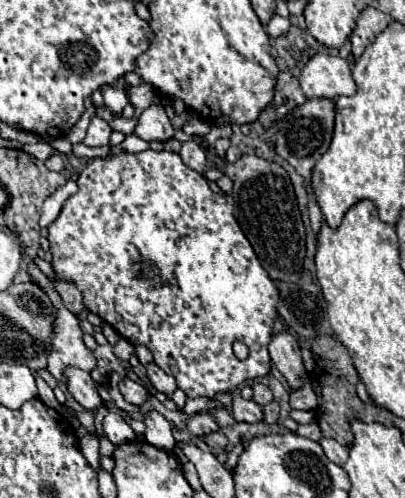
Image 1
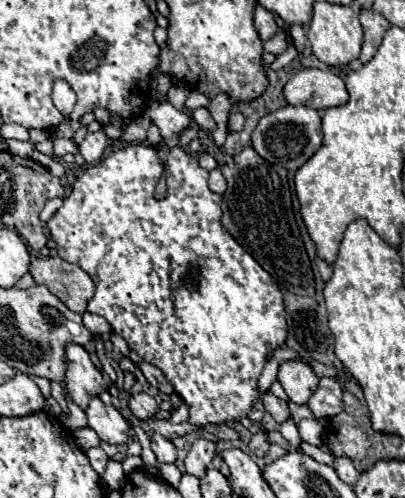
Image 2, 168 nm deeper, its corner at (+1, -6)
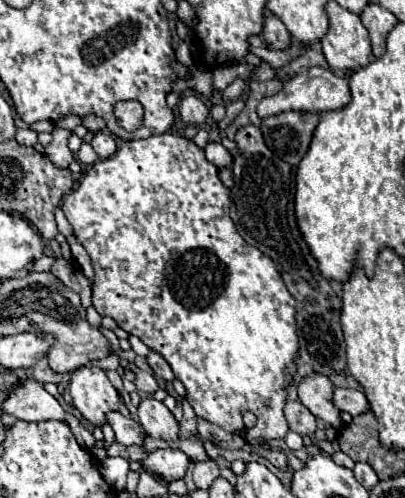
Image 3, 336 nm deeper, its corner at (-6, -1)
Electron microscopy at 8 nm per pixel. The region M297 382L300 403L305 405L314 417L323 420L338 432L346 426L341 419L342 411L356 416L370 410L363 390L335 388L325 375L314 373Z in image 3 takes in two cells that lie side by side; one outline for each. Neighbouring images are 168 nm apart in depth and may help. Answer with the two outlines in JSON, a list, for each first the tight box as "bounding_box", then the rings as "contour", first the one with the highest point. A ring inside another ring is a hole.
[{"bounding_box":[297,373,346,432],"contour":[[[314,373],[297,381],[300,403],[305,405],[313,416],[323,420],[338,432],[344,430],[346,424],[341,419],[341,411],[333,402],[334,389],[331,380],[325,375]]]},{"bounding_box":[333,388,370,416],"contour":[[[353,388],[334,389],[333,402],[342,412],[350,413],[352,416],[361,415],[370,410],[369,401],[363,390]]]}]

